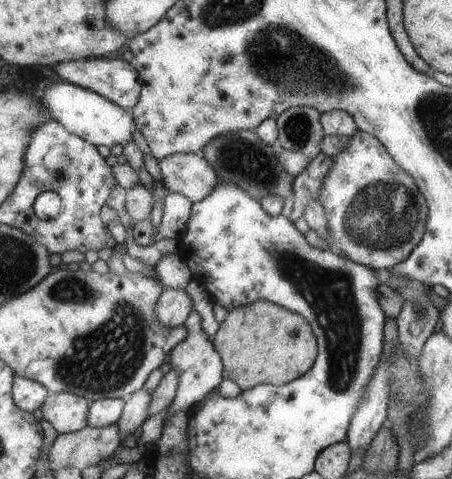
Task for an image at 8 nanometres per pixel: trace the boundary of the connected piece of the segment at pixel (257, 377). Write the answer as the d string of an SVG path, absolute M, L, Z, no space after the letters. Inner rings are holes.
M266 300L228 311L212 343L222 358L224 378L236 382L243 391L259 383L291 382L311 370L319 356L319 342L310 322L299 313Z

